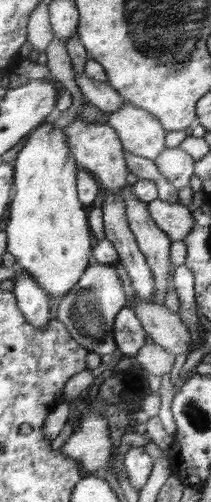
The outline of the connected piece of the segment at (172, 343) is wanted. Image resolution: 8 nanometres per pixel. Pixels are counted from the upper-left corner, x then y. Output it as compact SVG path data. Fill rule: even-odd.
M137 297L130 308L141 321L151 342L161 345L175 356L191 352L191 335L179 314L167 310L163 305L149 304Z

